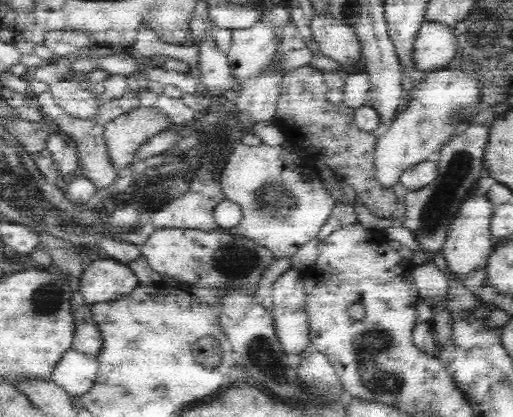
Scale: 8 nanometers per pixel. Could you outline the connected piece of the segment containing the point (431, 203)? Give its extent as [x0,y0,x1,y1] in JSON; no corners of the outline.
[403,124,490,265]

